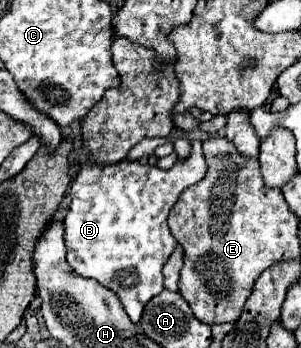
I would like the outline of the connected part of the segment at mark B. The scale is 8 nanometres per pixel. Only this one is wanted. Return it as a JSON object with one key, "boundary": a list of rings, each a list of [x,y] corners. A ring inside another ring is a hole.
{"boundary":[[[192,140],[192,154],[188,160],[178,160],[170,170],[160,170],[158,166],[148,166],[148,164],[140,164],[136,160],[120,160],[116,164],[98,164],[92,162],[90,150],[82,144],[78,148],[78,164],[80,170],[74,178],[74,182],[68,188],[68,194],[72,198],[70,210],[66,214],[64,220],[64,240],[66,240],[66,260],[72,266],[74,272],[78,272],[80,276],[88,276],[100,284],[104,284],[106,288],[114,290],[120,296],[120,302],[126,310],[126,314],[130,316],[130,320],[134,324],[140,322],[142,310],[144,306],[162,292],[162,266],[168,260],[168,256],[172,254],[176,240],[170,234],[168,228],[168,212],[170,208],[178,202],[180,194],[188,188],[194,186],[198,180],[202,180],[206,176],[206,160],[202,156],[202,144],[200,140]]]}

